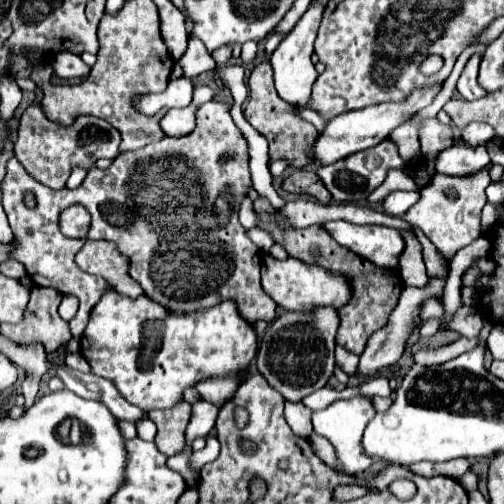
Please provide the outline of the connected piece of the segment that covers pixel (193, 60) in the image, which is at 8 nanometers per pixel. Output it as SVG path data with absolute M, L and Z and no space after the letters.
M189 38L189 48L187 48L185 56L179 60L179 64L183 66L185 76L199 76L199 74L210 70L218 71L211 54L205 52L205 46L193 38Z

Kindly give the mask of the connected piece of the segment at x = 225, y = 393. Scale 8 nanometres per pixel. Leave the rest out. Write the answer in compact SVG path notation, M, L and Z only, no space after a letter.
M215 376L203 378L195 384L201 398L215 406L223 406L225 400L233 398L233 392L237 390L237 386L239 386L239 382L235 378L215 378Z

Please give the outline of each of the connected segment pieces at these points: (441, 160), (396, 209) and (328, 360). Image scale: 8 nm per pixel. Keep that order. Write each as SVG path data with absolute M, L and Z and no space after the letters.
M455 144L451 148L445 148L437 154L435 170L441 174L451 176L465 176L481 170L485 164L489 164L489 152L485 146L469 146L469 144Z
M389 192L381 206L383 212L389 216L403 216L407 208L411 208L419 200L419 192Z
M335 308L317 312L281 312L265 330L257 350L257 370L285 400L299 402L303 396L323 388L333 376L335 332L339 316Z

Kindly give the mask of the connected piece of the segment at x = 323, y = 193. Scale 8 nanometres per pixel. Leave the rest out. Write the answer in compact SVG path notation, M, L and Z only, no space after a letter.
M295 170L285 182L283 188L287 192L295 192L295 194L309 194L313 198L317 198L323 204L331 202L331 194L325 188L325 184L321 182L321 178L313 172L313 170Z

